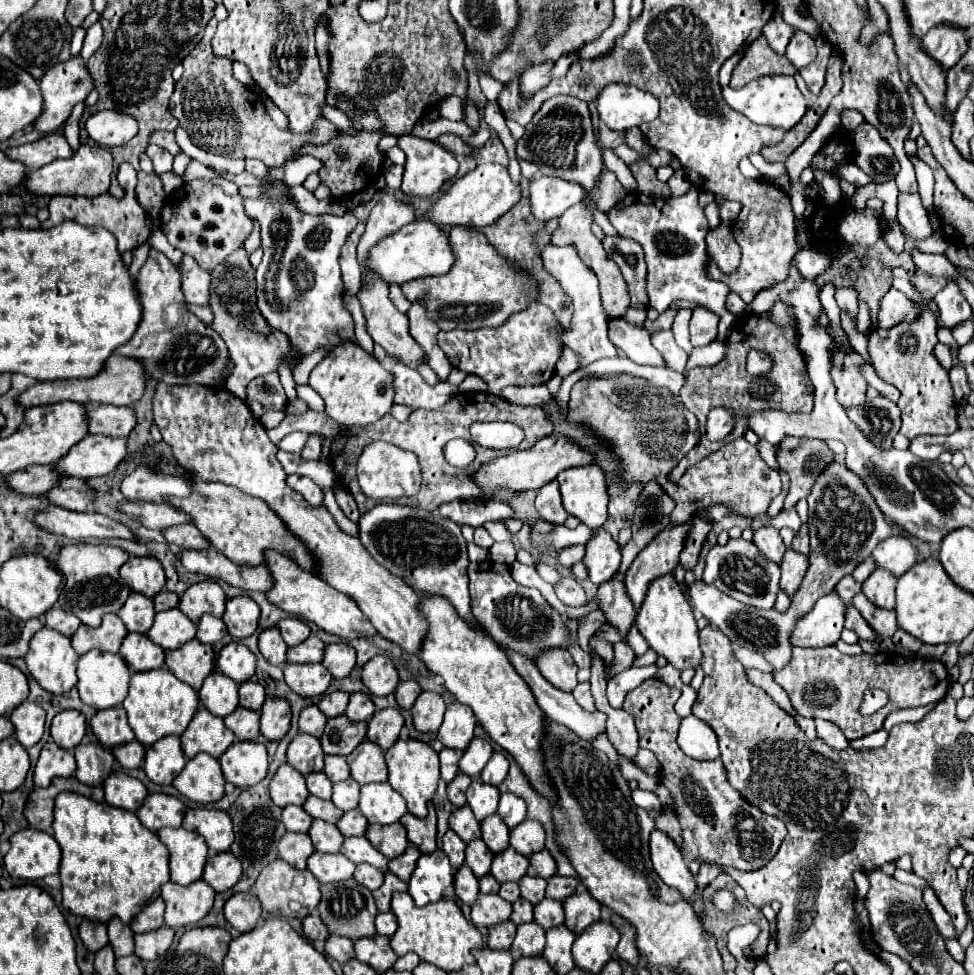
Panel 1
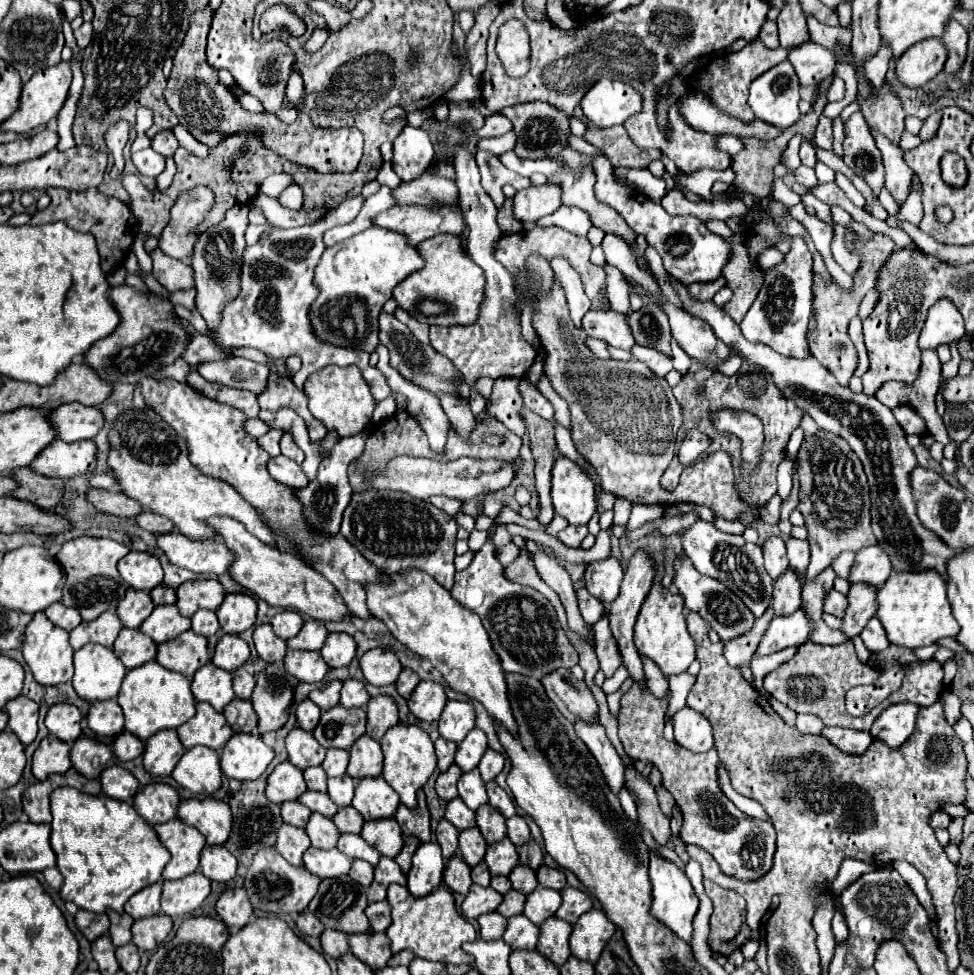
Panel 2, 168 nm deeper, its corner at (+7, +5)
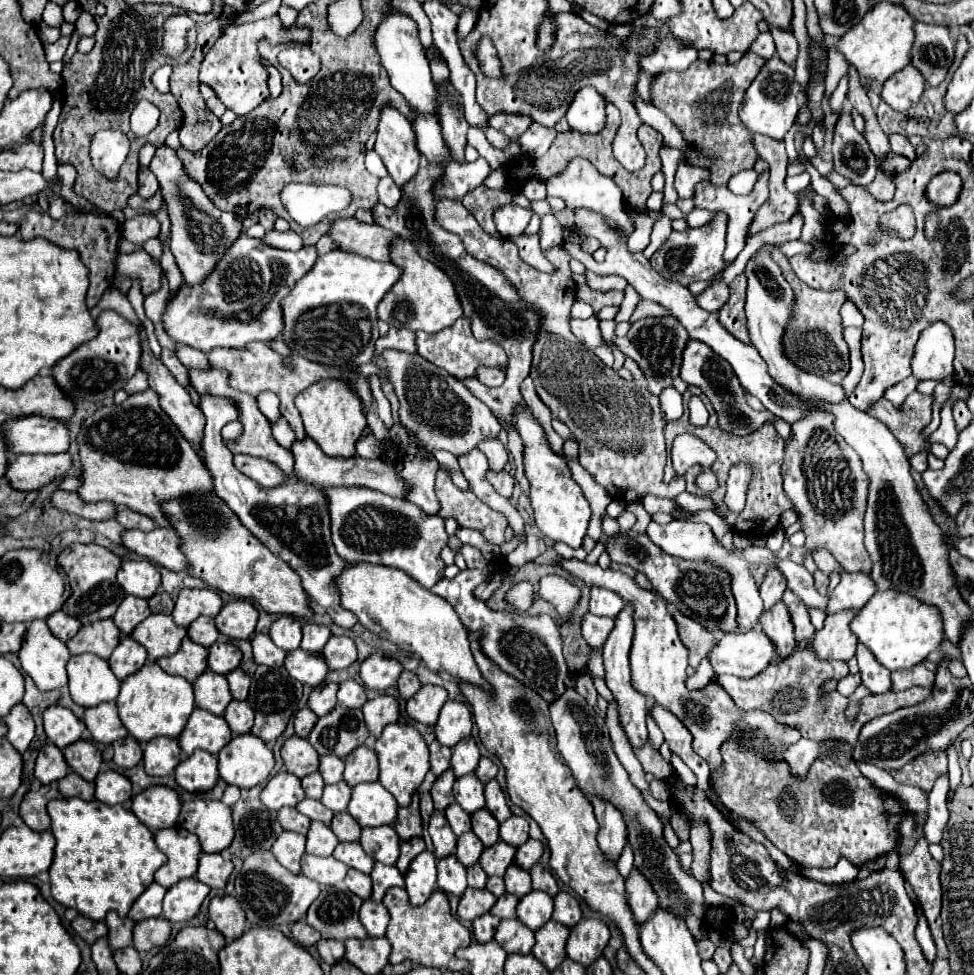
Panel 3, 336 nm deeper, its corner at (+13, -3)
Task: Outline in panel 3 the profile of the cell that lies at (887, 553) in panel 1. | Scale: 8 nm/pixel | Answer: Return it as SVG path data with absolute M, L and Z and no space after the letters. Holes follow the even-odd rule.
M842 573L840 585L828 595L826 613L838 613L844 609L862 609L876 593L876 583L866 573Z

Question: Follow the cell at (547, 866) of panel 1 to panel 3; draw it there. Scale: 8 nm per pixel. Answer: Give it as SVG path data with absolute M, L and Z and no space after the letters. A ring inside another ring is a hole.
M528 839L522 847L518 847L516 851L516 865L520 865L522 869L530 869L544 853L544 845L536 839Z

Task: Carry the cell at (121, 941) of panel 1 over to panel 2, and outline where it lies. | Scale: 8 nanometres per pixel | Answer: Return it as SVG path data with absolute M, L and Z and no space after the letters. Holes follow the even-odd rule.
M106 911L106 915L110 917L110 937L112 937L112 943L114 947L122 947L126 945L130 939L132 939L132 933L130 933L130 927L134 923L134 919L126 913L116 913L116 911Z

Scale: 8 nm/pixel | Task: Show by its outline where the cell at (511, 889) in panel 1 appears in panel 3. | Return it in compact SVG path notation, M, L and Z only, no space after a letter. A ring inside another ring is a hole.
M488 877L486 889L488 889L490 893L494 893L494 897L504 895L504 893L506 893L506 889L504 889L504 879L502 879L502 877Z

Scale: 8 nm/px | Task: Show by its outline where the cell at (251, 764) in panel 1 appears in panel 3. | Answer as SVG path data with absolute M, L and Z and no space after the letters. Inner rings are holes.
M252 733L234 737L218 755L220 777L240 789L264 783L274 767L272 749Z

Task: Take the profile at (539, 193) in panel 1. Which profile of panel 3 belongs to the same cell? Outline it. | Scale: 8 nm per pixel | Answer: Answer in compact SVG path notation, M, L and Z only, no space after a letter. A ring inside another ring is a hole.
M502 205L494 211L494 223L502 237L518 237L524 233L526 225L530 223L532 211L518 207L518 205Z

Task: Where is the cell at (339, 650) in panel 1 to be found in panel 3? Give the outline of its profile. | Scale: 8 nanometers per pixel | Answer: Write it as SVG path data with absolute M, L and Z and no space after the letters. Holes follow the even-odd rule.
M332 635L322 653L330 669L346 669L356 661L356 645L352 637Z

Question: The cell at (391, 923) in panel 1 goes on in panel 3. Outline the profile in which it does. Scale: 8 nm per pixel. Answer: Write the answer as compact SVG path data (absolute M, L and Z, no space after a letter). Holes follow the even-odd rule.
M366 899L360 907L360 921L370 937L382 937L388 927L388 909L374 899Z

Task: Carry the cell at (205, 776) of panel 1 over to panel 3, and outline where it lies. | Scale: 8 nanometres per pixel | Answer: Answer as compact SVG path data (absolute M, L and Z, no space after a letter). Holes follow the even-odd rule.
M194 751L176 771L176 783L190 793L210 791L218 783L218 759L208 751Z

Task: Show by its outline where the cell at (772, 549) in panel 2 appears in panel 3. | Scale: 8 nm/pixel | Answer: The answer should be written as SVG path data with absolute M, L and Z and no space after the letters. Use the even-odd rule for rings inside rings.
M770 569L760 585L760 597L764 603L764 611L774 607L778 601L782 601L782 595L786 591L786 579L778 569Z

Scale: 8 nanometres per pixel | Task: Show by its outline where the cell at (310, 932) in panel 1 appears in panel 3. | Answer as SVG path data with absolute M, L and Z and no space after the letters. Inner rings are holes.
M296 921L292 925L292 938L304 947L312 947L320 941L320 933L316 929L312 929L306 921Z

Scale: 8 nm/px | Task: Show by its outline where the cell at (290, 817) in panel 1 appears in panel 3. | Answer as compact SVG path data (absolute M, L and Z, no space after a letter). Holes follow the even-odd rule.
M280 809L278 821L282 823L282 827L286 831L296 831L296 833L302 833L302 835L306 835L308 827L310 827L310 819L306 815L298 813L296 809Z

